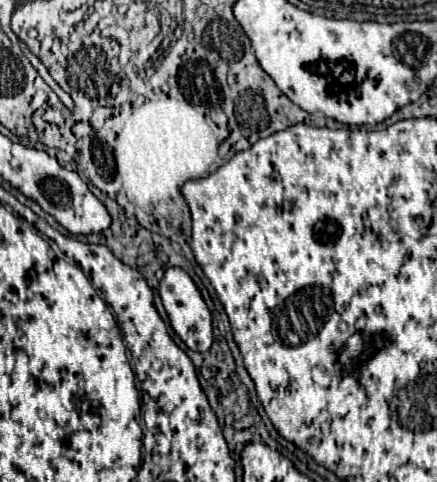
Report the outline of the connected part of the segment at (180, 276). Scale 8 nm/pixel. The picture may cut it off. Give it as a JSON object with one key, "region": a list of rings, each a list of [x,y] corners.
{"region":[[[168,268],[160,280],[158,294],[170,318],[170,326],[180,336],[180,340],[194,352],[208,352],[212,346],[212,316],[194,280],[182,268]]]}

